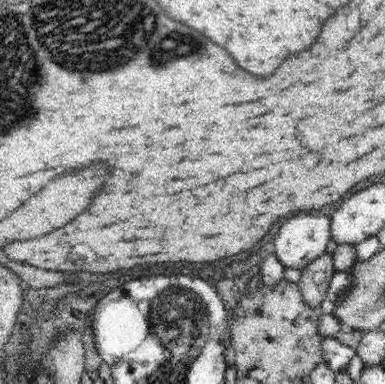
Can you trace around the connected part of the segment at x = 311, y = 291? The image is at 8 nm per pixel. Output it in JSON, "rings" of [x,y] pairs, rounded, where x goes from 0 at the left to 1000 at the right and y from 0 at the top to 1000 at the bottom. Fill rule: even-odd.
{"rings":[[[849,659],[831,661],[813,674],[787,703],[779,721],[782,760],[792,784],[803,786],[821,810],[831,815],[834,784],[844,776],[855,737],[855,721],[868,711],[870,664]]]}

